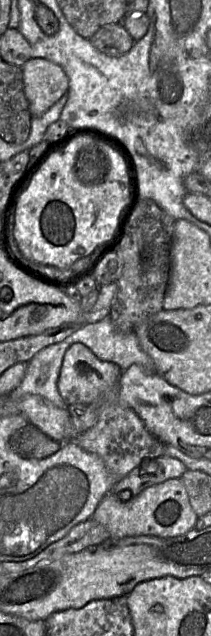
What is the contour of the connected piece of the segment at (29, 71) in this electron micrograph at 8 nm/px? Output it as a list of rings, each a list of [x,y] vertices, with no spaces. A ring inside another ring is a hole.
[[[31,58],[23,66],[24,92],[32,117],[40,117],[67,94],[69,79],[57,64]]]

